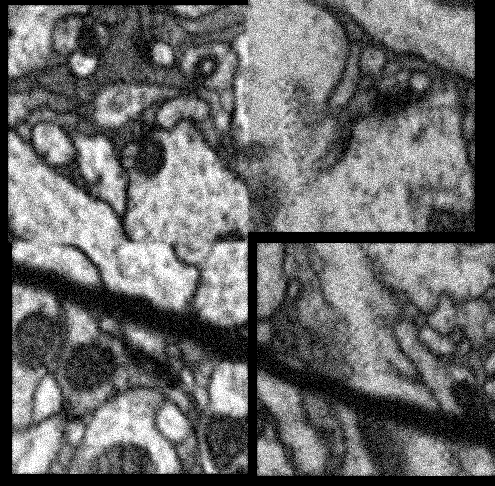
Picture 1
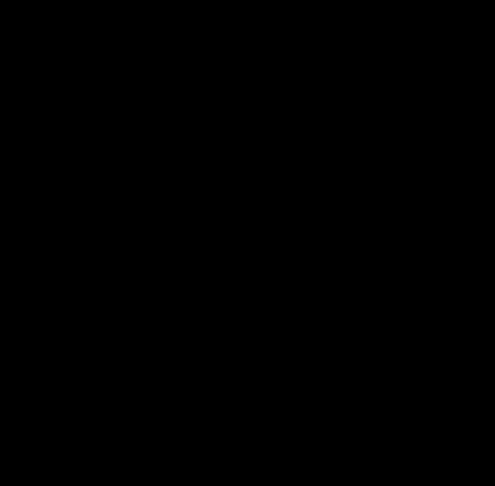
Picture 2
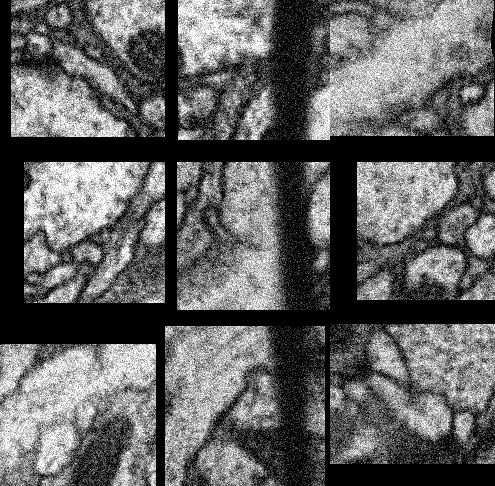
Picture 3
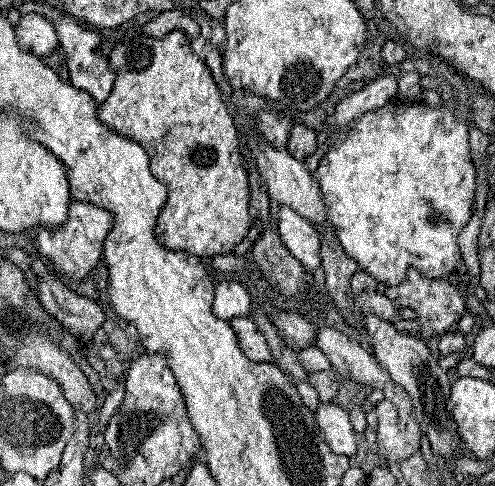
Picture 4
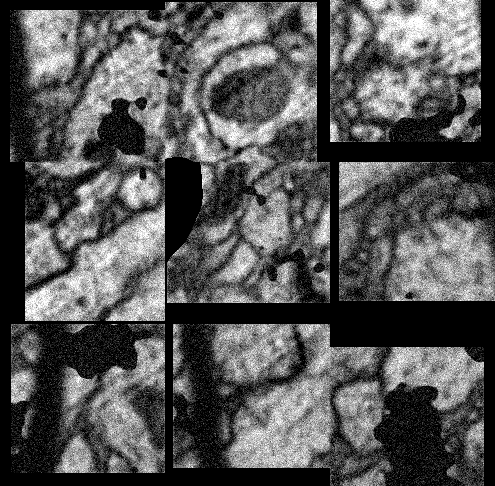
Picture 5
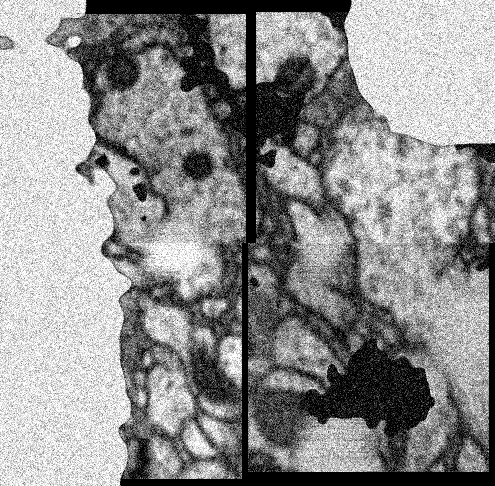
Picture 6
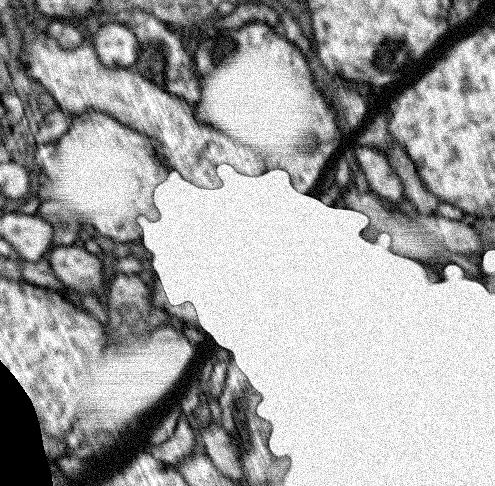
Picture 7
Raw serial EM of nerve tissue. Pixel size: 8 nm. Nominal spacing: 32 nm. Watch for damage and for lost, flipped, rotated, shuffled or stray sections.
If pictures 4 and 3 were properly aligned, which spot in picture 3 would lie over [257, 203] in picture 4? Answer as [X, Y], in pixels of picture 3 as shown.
[213, 189]

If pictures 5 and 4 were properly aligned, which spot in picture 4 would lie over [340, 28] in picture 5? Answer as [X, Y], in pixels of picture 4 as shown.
[482, 243]

